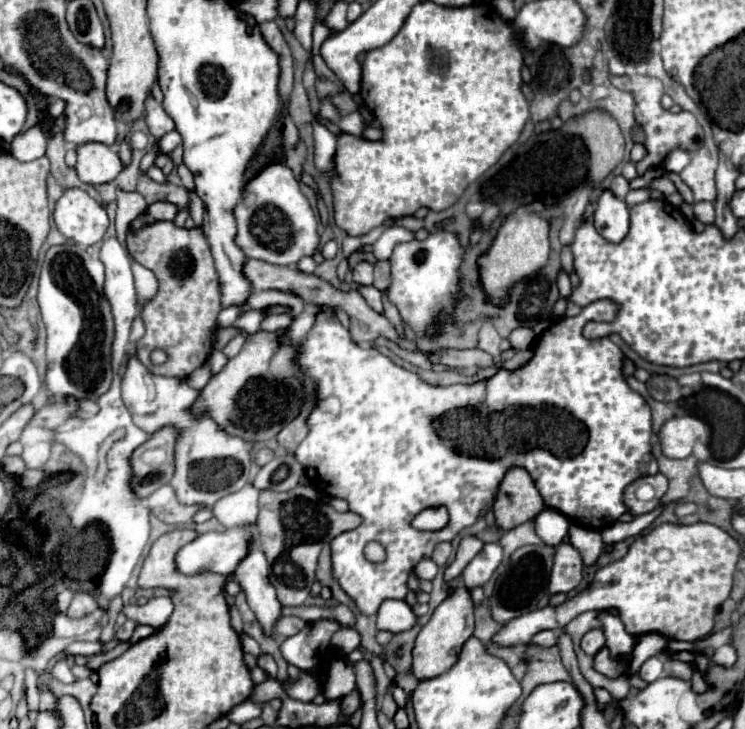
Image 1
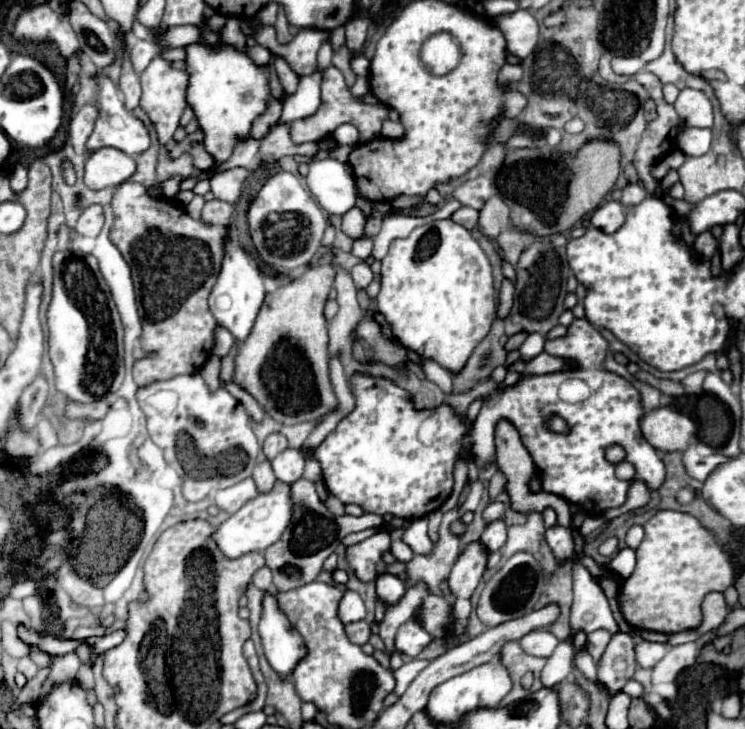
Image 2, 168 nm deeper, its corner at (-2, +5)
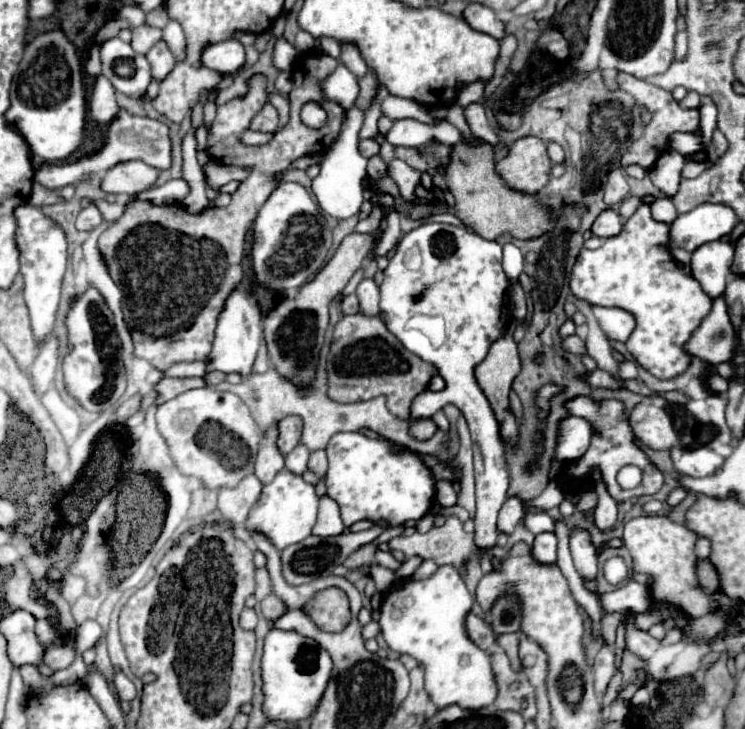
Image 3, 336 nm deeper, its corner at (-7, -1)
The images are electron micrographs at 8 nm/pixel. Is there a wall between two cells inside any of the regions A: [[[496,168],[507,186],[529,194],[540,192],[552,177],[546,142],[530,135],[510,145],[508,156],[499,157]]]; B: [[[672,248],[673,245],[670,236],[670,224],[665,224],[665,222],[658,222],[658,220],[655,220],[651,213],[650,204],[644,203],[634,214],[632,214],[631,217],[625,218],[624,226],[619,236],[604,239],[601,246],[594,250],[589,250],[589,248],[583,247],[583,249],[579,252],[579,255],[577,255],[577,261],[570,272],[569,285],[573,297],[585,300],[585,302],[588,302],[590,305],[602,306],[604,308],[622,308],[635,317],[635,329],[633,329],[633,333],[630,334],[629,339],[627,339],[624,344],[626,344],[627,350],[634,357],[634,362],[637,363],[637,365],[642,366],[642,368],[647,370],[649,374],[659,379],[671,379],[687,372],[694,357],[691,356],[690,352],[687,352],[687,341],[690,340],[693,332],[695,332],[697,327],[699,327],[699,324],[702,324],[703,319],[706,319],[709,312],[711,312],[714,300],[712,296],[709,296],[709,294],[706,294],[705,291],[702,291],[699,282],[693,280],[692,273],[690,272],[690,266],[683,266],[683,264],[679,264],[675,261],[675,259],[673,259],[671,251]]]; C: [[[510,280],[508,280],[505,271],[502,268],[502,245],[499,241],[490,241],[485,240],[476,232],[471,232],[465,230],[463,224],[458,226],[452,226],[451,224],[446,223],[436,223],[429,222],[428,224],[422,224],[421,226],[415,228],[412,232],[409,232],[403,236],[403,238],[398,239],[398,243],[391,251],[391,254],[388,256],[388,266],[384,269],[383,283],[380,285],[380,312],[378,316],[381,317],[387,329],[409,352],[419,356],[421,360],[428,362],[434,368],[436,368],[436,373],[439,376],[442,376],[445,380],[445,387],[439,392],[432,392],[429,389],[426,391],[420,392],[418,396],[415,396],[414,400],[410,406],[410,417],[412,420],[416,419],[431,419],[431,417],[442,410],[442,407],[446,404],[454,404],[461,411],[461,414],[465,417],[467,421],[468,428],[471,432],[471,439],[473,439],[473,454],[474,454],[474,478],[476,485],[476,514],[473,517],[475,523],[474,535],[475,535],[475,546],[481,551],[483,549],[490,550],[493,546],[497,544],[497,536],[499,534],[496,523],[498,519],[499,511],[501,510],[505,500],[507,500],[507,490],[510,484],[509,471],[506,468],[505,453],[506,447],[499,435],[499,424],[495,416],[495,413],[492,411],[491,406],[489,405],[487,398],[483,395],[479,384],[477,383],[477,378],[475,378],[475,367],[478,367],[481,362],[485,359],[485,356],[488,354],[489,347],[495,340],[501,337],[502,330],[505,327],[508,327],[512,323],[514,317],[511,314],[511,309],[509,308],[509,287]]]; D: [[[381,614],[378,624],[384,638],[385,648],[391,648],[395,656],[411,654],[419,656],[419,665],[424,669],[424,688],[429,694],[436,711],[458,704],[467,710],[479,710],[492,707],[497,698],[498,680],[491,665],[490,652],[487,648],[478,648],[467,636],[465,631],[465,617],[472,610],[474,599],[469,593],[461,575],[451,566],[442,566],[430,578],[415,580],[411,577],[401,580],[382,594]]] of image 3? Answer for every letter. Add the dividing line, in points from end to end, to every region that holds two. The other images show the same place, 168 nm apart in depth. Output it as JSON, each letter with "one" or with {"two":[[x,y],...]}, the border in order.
{"A":"one","B":"one","C":"one","D":"one"}

